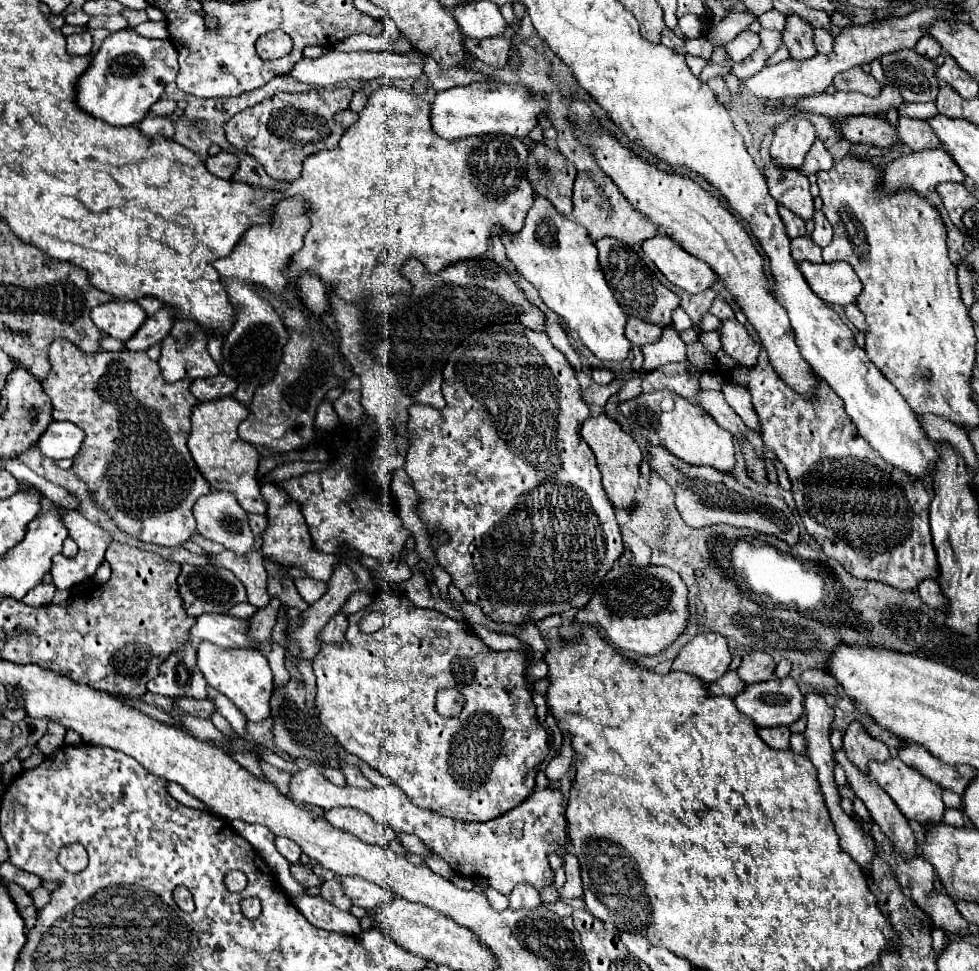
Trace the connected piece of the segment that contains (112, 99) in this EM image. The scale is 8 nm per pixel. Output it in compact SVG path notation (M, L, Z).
M132 28L118 30L110 34L100 50L92 56L92 64L86 68L84 74L80 74L78 90L76 90L76 104L82 108L86 114L100 118L112 126L132 126L138 124L150 110L150 106L160 100L164 94L164 88L174 82L178 74L178 52L170 40L150 40L140 34L136 34Z

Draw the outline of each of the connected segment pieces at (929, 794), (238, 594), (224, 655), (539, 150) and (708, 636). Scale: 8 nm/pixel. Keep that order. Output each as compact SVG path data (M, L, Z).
M888 758L884 762L870 760L868 768L870 768L870 776L878 780L878 784L888 792L888 796L894 800L894 804L900 808L900 812L908 820L914 820L922 826L932 826L932 824L942 822L944 802L942 802L942 788L938 784L932 784L926 776L906 766L900 758Z
M184 564L178 576L178 584L180 584L180 596L184 600L184 608L190 616L202 616L208 612L228 612L232 606L246 602L246 590L242 582L226 568L214 568L214 566L196 568Z
M200 642L198 650L198 668L204 674L206 682L230 698L242 714L250 722L262 722L270 716L270 698L272 698L272 672L268 660L258 650L244 650L244 648L220 648L216 644Z
M526 144L532 150L528 156L528 180L534 192L548 198L560 214L568 216L572 212L572 184L576 178L574 164L546 144Z
M702 632L680 650L672 670L694 674L710 684L726 674L730 662L732 654L724 636L718 632Z

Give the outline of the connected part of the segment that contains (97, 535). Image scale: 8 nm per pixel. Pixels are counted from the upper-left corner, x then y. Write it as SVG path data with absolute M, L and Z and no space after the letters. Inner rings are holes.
M68 512L64 525L69 536L78 545L78 558L59 558L56 555L52 560L50 574L56 588L70 590L72 586L82 582L84 578L90 578L96 572L112 538L104 528L92 524L82 514Z

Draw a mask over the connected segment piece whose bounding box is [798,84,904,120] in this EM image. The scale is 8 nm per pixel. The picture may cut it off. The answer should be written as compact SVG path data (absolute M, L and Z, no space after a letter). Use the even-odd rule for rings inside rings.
M882 86L880 96L870 98L856 92L836 92L836 94L818 94L798 100L798 108L804 114L822 114L832 120L844 118L844 116L868 116L868 114L886 114L890 108L900 108L904 104L904 98L900 96L898 88Z

